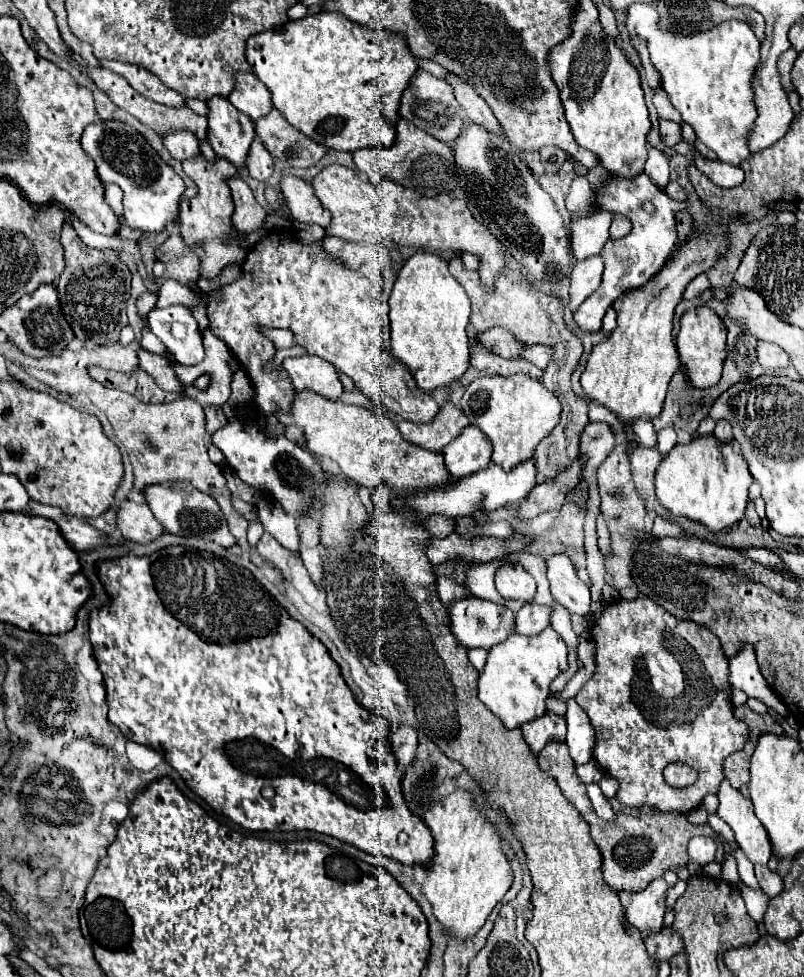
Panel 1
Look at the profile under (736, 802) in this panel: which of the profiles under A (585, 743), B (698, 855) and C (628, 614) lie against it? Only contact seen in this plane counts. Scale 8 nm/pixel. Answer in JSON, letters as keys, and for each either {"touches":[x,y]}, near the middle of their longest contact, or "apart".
{"A":"apart","B":"apart","C":{"touches":[720,786]}}

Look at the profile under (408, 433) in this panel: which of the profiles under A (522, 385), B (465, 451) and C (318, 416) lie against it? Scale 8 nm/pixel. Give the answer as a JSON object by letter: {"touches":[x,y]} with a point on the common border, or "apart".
{"A":{"touches":[465,415]},"B":{"touches":[455,437]},"C":{"touches":[412,442]}}

